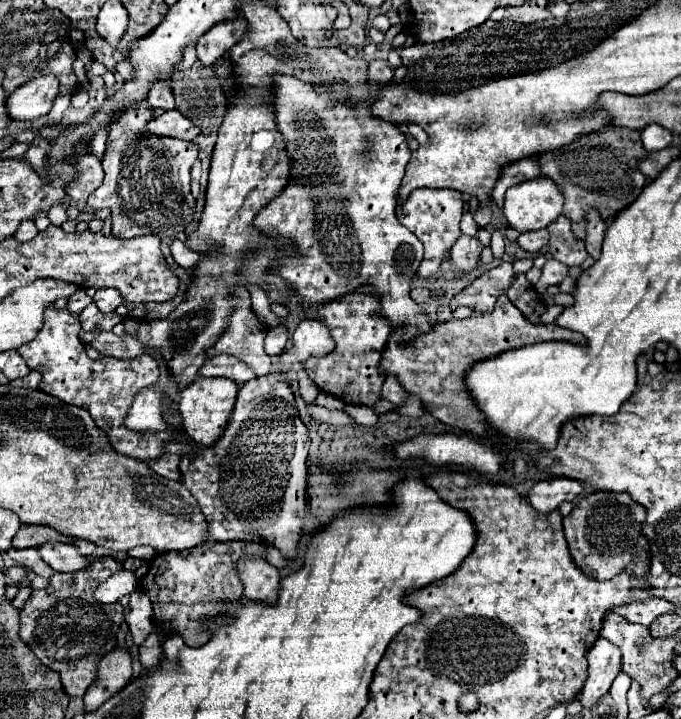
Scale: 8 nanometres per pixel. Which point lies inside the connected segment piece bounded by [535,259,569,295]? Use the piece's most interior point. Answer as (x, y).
(554, 272)

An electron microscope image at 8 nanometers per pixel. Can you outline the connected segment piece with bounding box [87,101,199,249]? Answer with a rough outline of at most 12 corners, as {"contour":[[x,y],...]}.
{"contour":[[147,101],[113,119],[105,181],[115,237],[193,221],[193,141],[149,135]]}

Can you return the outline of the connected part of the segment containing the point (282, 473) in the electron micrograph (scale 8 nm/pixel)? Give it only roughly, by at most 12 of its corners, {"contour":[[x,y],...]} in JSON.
{"contour":[[285,373],[181,459],[215,541],[297,557],[309,431]]}

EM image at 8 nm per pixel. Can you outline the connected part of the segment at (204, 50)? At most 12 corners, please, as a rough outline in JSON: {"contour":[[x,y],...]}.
{"contour":[[245,19],[217,23],[197,41],[197,57],[213,65],[247,31]]}

